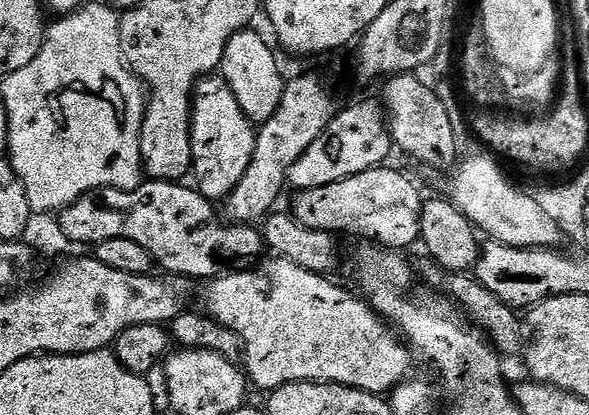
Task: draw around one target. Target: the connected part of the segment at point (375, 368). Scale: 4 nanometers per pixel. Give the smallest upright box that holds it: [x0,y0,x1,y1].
[206,260,412,396]

